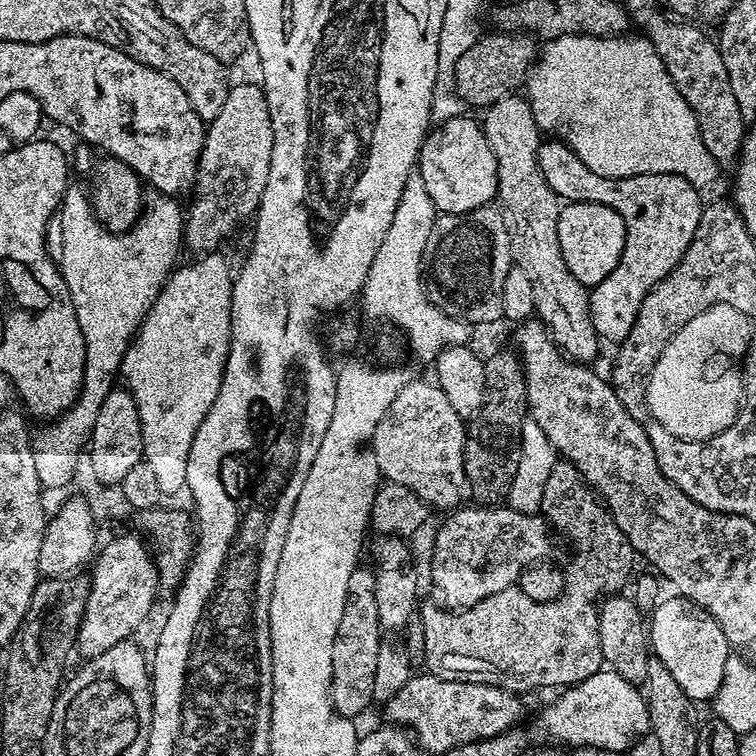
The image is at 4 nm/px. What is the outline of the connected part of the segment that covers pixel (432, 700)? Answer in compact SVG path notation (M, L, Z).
M414 674L384 705L387 723L410 730L425 753L442 754L463 744L494 738L517 727L524 716L524 704L519 695L498 686L478 682L458 682L431 674Z

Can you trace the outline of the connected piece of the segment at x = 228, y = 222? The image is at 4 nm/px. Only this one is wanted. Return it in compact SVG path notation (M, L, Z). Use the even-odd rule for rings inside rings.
M233 83L226 94L226 102L222 102L222 110L218 110L218 118L207 125L200 164L196 168L196 183L191 193L192 205L186 208L182 240L185 245L188 243L190 251L196 252L192 254L217 251L221 247L220 240L226 239L247 216L248 219L255 217L270 174L270 150L274 150L274 130L270 126L270 110L266 106L263 87L259 83Z

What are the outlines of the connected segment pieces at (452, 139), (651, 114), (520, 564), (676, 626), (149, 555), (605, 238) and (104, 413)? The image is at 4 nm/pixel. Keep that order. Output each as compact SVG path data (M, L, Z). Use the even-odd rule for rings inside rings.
M467 114L444 118L437 124L425 135L418 157L420 182L426 186L430 202L440 214L466 214L489 207L498 196L498 166L483 127Z
M632 35L559 36L557 40L547 41L539 49L536 62L532 65L531 73L526 81L526 99L528 105L532 107L534 122L545 133L555 134L562 138L569 148L574 149L578 158L582 158L582 162L586 162L586 166L590 166L590 170L594 170L594 174L602 174L606 178L614 178L615 180L641 176L642 174L678 174L682 178L686 178L686 182L695 184L697 188L707 189L707 184L714 183L716 175L721 175L722 169L714 162L714 158L710 158L706 146L702 146L702 134L698 130L694 110L690 110L686 98L682 98L682 94L678 94L678 86L674 86L662 58L658 58L658 50L654 50L654 46L644 39L643 35Z
M461 506L451 513L452 516L440 529L436 532L436 541L433 542L432 548L432 584L436 587L439 603L449 610L463 610L474 606L478 602L482 602L482 598L490 598L490 594L498 594L498 590L506 590L513 587L519 581L522 570L526 570L526 566L538 563L539 560L549 559L548 551L552 548L552 536L550 525L543 515L533 514L531 512L519 512L507 506Z
M679 594L663 597L651 611L648 620L649 647L653 655L678 681L686 695L697 702L706 702L721 688L726 662L732 647L712 615Z
M137 536L114 537L105 548L103 545L99 549L91 565L90 594L80 632L76 635L78 652L80 648L84 658L94 657L129 639L132 631L147 618L156 600L156 591L161 591L160 572L155 566L153 553L149 545Z
M598 202L565 203L558 214L558 246L562 246L562 258L566 262L570 274L578 278L587 289L592 289L622 258L622 250L626 242L626 226L622 218L610 206L602 206Z
M116 386L110 394L106 394L106 402L102 402L94 418L92 439L87 445L86 453L90 458L92 479L112 485L121 485L126 474L144 460L142 422L138 414L138 406L127 387Z

